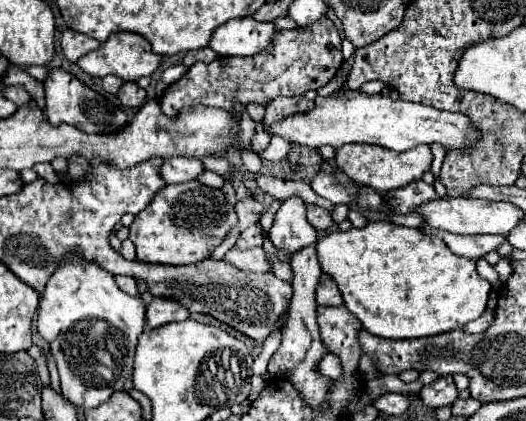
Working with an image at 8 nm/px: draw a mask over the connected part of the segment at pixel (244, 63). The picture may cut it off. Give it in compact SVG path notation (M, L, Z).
M329 19L307 25L303 27L303 31L277 31L273 41L275 43L257 57L219 57L207 65L207 71L203 71L201 61L195 63L183 75L183 79L169 85L169 89L161 97L163 113L173 117L175 111L193 105L231 109L235 101L241 101L243 105L263 105L279 95L303 95L309 89L327 85L343 63L341 37Z

